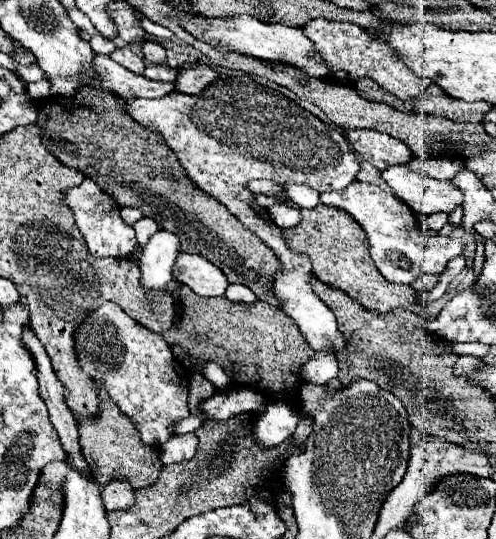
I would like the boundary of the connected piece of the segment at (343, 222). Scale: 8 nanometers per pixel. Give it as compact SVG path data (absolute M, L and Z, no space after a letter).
M318 204L316 208L310 210L302 208L302 224L284 232L288 236L290 248L310 256L312 272L318 280L346 292L350 298L360 302L366 310L376 310L386 314L392 312L394 308L412 304L414 290L410 286L386 282L378 274L368 252L366 232L348 212L326 204Z

